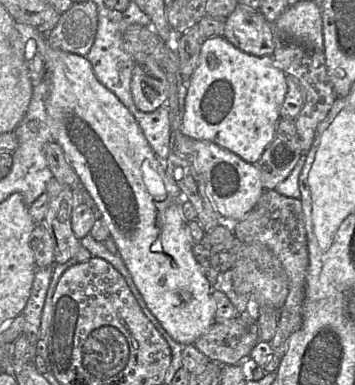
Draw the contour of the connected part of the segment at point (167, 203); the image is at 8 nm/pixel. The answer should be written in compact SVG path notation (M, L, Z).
M46 35L45 70L50 76L50 93L46 100L46 109L49 117L52 119L52 134L54 136L54 141L61 146L66 158L78 176L80 183L92 198L99 218L101 218L107 226L110 236L118 248L119 256L131 274L148 309L153 313L173 340L183 346L193 344L215 320L216 303L212 296L212 287L192 252L194 243L191 240L188 231L188 222L183 217L182 205L179 203L178 199L179 195L182 194L182 191L167 176L165 163L155 155L131 112L119 101L113 92L97 79L92 65L86 57L49 47Z

